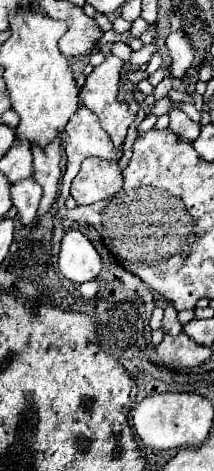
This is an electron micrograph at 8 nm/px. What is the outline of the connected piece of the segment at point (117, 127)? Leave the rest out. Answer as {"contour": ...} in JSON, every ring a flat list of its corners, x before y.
{"contour":[[107,55,105,63,93,69,81,89,83,105,99,117,103,129,117,145,125,141,129,127,135,125,135,117,127,111,127,103,117,101,121,67,123,61,119,57]]}

